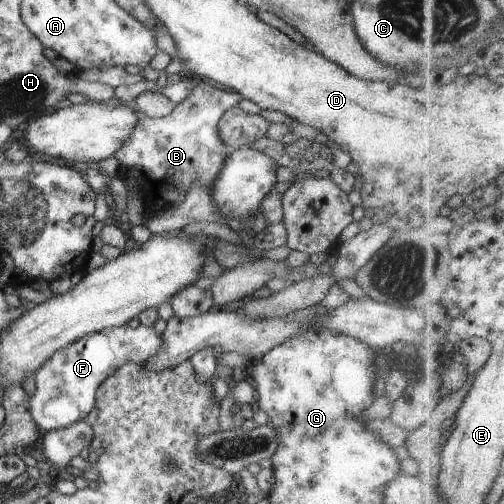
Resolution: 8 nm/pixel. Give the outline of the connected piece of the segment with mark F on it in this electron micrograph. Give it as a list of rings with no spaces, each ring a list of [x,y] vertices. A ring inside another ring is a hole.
[[[122,325],[91,332],[78,340],[55,350],[33,374],[35,391],[29,397],[27,410],[38,430],[59,429],[81,421],[94,407],[97,386],[125,362],[143,366],[149,362],[159,346],[163,344],[162,334],[157,334],[152,326],[138,325],[129,328]]]

